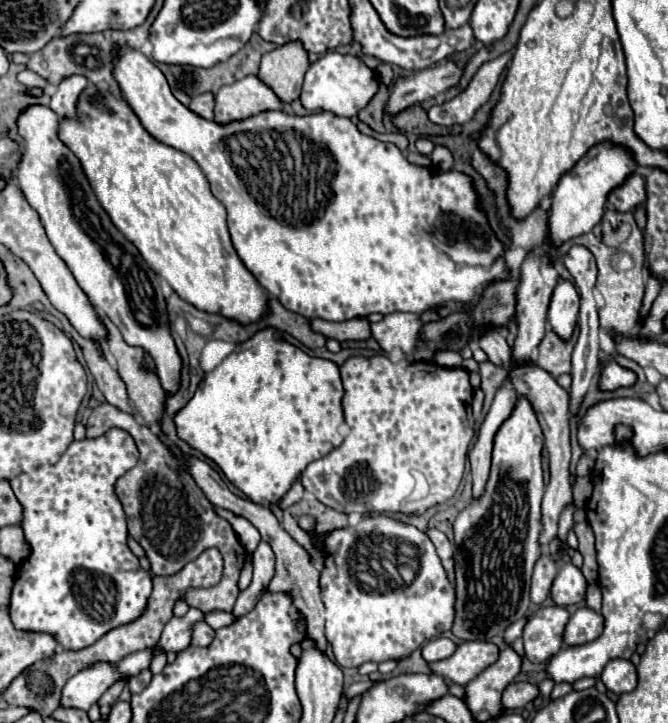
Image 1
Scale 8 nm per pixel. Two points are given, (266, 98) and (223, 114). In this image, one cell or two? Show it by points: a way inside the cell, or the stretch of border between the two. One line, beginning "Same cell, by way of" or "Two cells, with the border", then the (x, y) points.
Same cell, by way of (224, 112)

